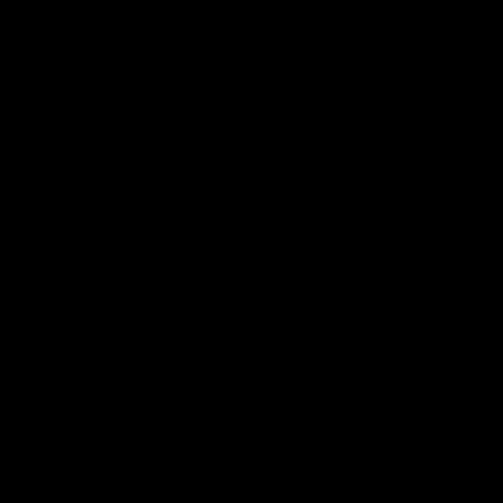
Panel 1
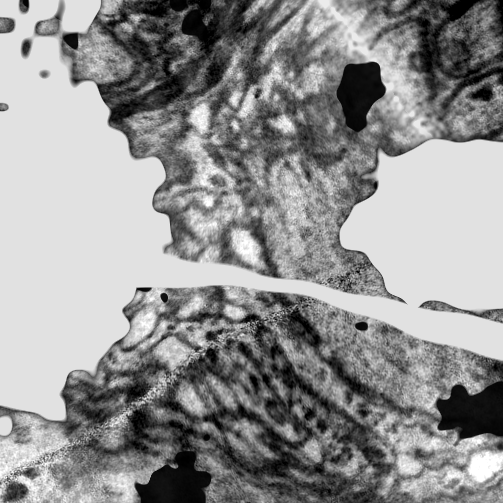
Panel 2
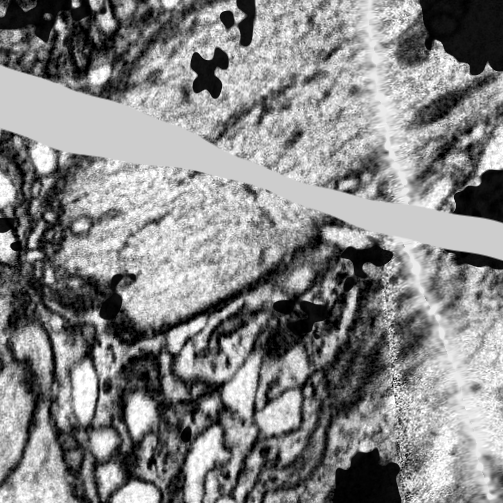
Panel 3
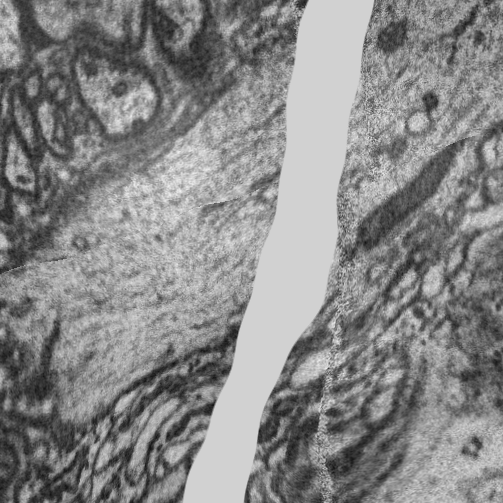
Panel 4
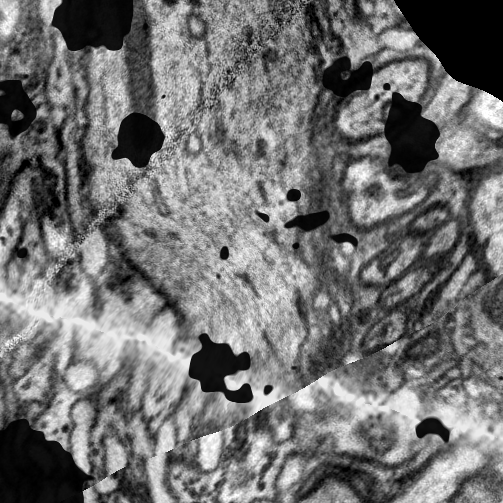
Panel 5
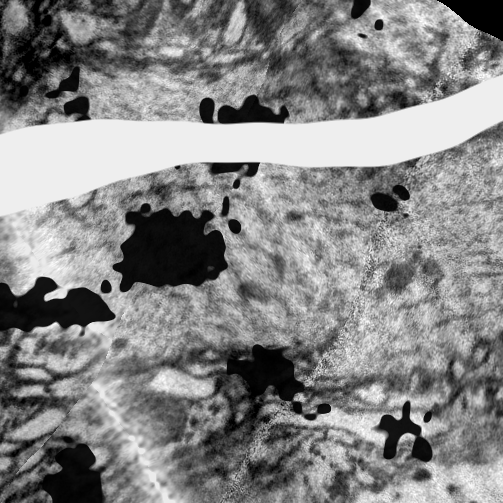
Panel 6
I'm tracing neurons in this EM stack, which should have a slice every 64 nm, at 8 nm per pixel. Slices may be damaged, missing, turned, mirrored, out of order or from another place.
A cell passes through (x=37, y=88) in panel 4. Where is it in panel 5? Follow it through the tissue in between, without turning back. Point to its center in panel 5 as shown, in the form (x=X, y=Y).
(x=445, y=237)

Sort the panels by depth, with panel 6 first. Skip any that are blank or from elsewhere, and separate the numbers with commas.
6, 3, 4, 5, 2

